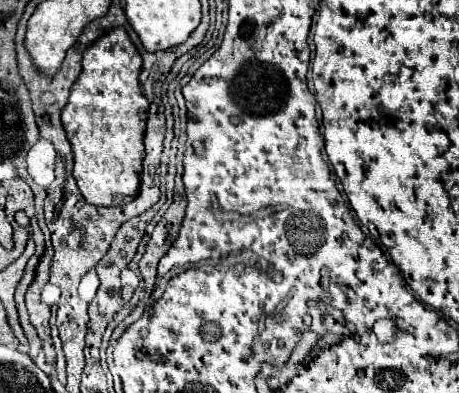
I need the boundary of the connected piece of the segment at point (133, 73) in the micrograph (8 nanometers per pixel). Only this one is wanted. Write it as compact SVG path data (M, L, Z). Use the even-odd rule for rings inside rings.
M123 27L103 33L83 53L83 71L71 87L69 101L61 113L63 127L75 155L73 177L91 205L125 205L133 201L139 191L149 109L139 83L141 61L139 51Z

